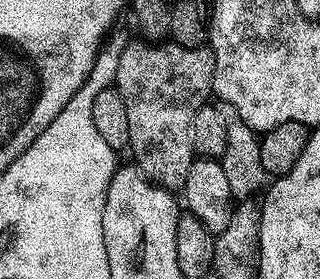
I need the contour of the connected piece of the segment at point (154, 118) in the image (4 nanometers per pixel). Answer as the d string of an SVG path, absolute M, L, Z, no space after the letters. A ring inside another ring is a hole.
M146 39L131 41L120 48L119 58L115 64L117 75L114 88L119 90L121 99L125 103L125 115L129 115L129 139L131 140L130 152L135 152L134 162L143 174L163 189L172 191L182 190L185 175L189 175L189 167L197 159L193 147L193 115L212 96L211 84L213 83L213 67L215 57L210 48L200 47L190 49L184 45L174 43L156 43Z

